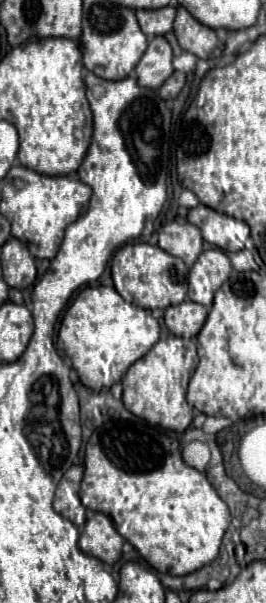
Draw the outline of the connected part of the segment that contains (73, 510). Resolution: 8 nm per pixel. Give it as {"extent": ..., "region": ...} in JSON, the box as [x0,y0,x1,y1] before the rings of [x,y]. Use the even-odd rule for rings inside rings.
{"extent":[53,466,87,528],"region":[[[71,466],[63,474],[63,478],[55,490],[55,500],[53,500],[55,512],[65,516],[79,528],[85,524],[85,514],[87,514],[85,506],[79,500],[81,478],[83,478],[83,466]]]}

